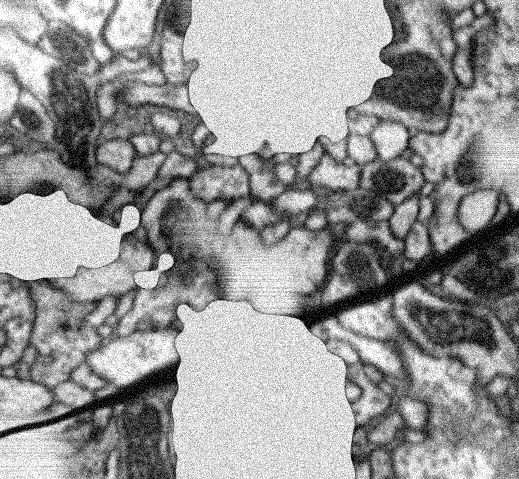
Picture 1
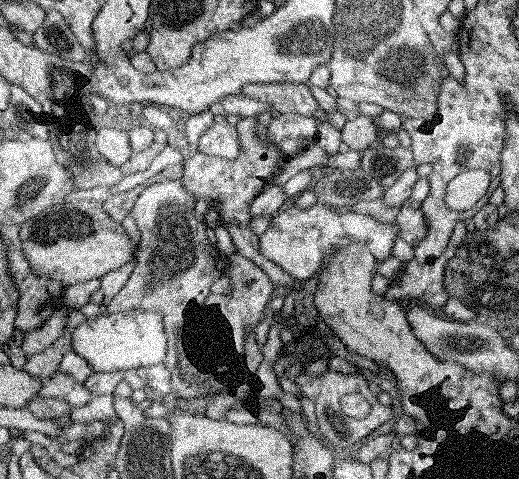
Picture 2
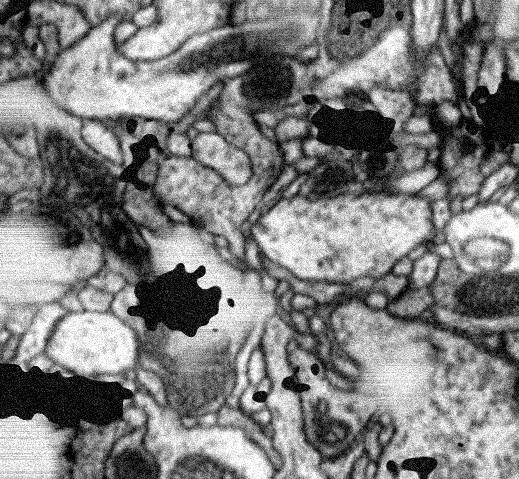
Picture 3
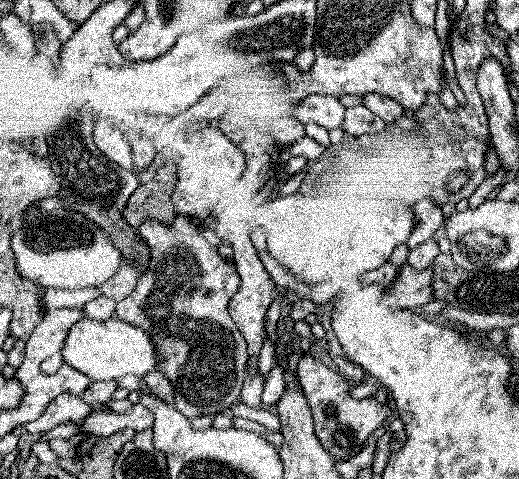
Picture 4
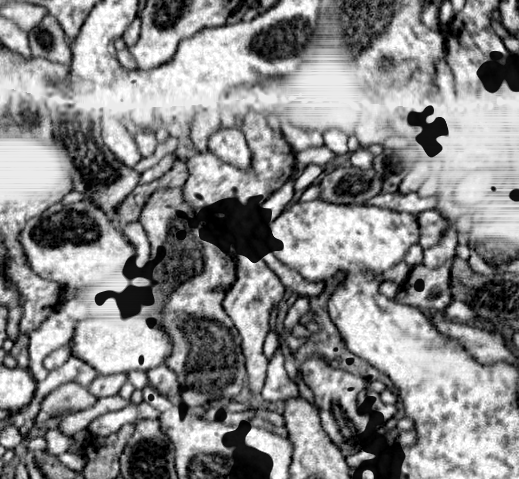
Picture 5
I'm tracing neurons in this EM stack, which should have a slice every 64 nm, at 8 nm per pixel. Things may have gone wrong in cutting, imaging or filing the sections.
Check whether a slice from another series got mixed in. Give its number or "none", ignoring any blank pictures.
none

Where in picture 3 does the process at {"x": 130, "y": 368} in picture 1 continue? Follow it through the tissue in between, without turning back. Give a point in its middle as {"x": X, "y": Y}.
{"x": 88, "y": 344}

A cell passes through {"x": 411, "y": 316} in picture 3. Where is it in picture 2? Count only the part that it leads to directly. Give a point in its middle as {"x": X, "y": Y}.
{"x": 415, "y": 283}

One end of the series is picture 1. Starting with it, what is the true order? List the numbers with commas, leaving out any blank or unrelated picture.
1, 2, 5, 4, 3

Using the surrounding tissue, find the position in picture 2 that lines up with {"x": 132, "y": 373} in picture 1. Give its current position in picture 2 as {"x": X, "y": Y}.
{"x": 123, "y": 351}

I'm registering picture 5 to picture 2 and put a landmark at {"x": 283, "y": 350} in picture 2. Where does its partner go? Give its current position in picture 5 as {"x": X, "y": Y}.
{"x": 292, "y": 350}

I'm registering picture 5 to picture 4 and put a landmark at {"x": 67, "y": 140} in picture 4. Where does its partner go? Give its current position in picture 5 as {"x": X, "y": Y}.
{"x": 70, "y": 135}

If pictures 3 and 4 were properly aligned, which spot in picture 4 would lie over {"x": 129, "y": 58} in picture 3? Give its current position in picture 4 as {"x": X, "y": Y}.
{"x": 123, "y": 54}

